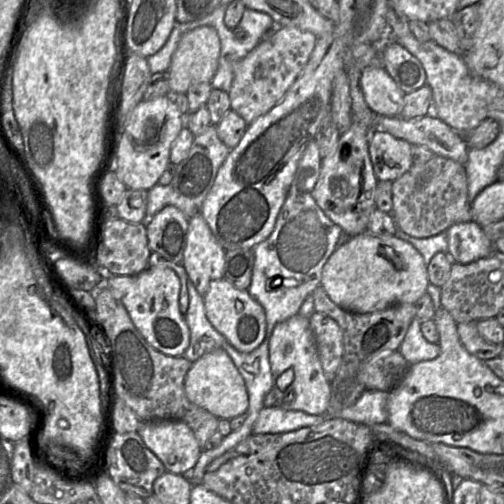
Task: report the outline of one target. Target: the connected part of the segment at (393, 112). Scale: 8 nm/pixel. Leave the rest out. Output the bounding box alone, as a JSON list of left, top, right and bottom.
[360,68,405,117]

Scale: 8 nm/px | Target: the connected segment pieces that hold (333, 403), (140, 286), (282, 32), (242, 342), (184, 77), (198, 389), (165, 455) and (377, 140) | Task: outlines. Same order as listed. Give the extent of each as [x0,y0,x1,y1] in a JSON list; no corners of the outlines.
[[312,285,416,417],[104,267,190,356],[228,27,316,125],[204,278,267,352],[168,26,221,96],[184,349,249,420],[137,421,202,475],[369,132,413,181]]

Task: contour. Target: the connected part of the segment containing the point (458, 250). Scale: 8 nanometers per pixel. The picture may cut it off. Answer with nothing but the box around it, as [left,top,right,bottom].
[446,221,495,264]

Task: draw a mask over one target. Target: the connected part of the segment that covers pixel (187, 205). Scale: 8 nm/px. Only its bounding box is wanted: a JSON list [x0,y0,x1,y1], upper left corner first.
[147,124,230,219]

